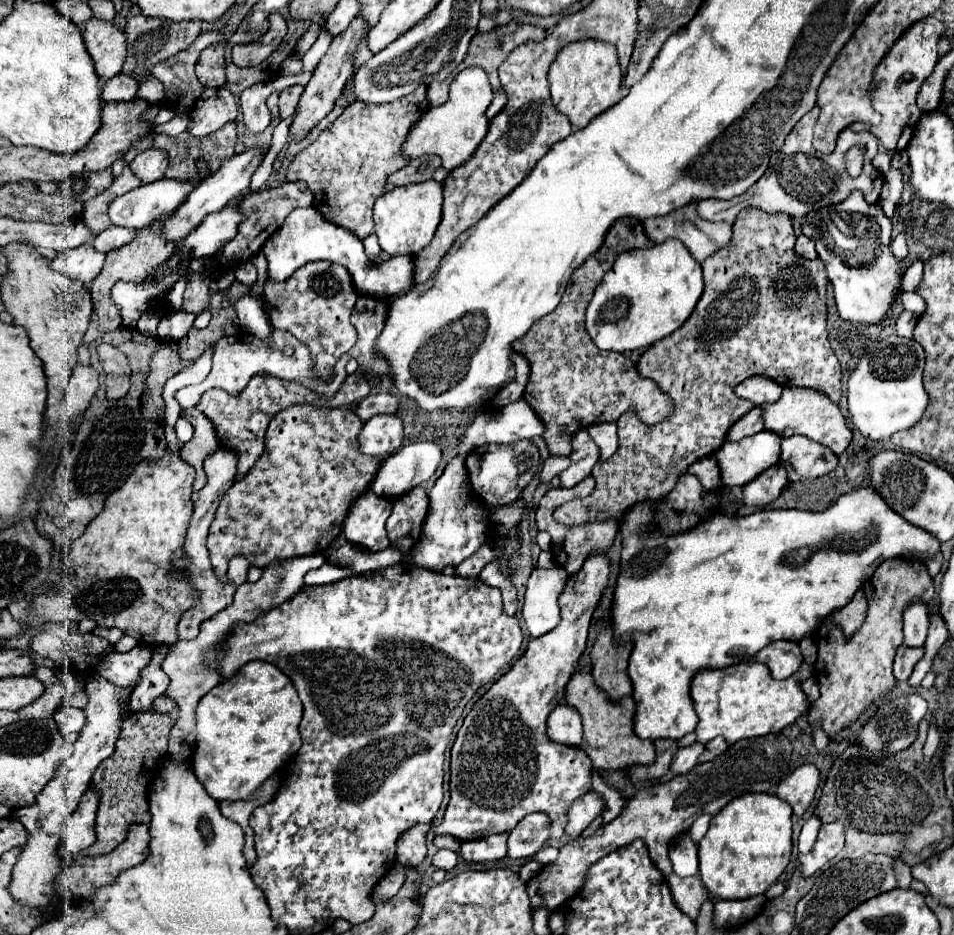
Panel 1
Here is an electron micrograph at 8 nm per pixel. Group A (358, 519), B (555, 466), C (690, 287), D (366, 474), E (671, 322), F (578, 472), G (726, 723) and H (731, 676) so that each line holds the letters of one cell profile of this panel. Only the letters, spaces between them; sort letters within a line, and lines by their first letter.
A
B
C E
D
F
G H

